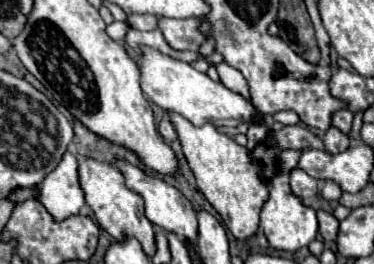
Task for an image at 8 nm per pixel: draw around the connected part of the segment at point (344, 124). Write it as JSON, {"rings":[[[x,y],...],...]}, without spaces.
{"rings":[[[336,110],[336,114],[332,114],[332,126],[342,130],[344,134],[348,134],[348,130],[352,126],[352,118],[354,118],[354,114],[350,110]]]}

